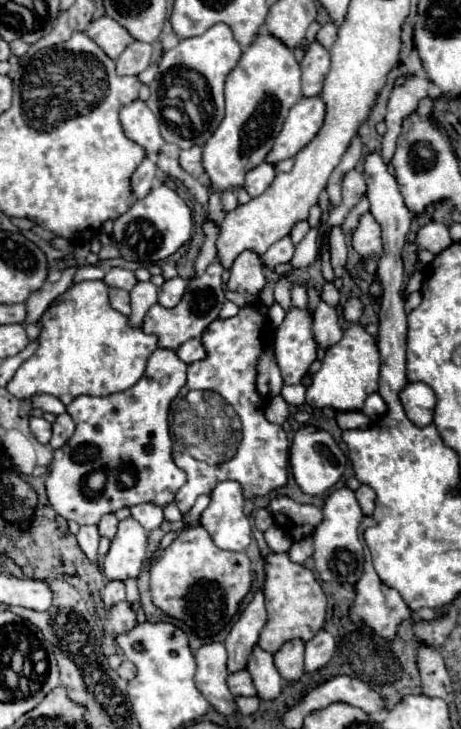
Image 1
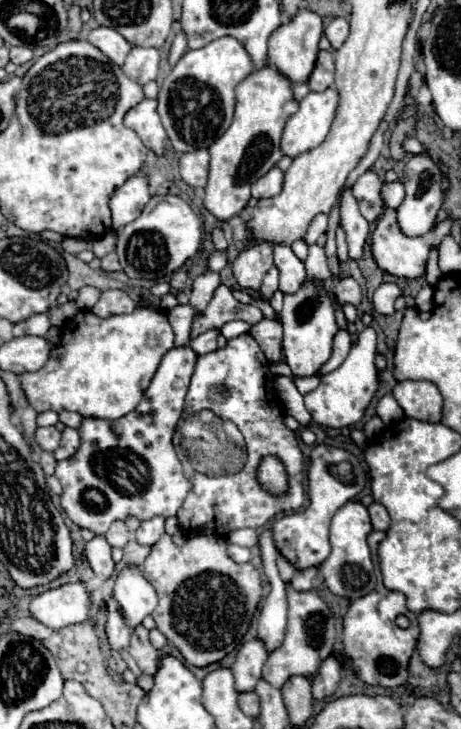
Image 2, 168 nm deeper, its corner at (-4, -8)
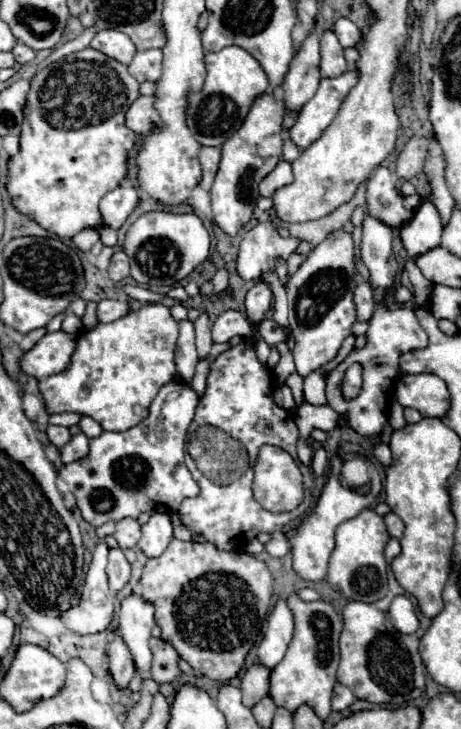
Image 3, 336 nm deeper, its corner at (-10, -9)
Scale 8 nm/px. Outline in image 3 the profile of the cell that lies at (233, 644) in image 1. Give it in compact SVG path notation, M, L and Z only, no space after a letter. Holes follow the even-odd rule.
M256 661L242 675L240 689L242 689L242 703L246 707L256 705L262 697L268 695L268 689L270 689L270 669L264 667L260 661Z

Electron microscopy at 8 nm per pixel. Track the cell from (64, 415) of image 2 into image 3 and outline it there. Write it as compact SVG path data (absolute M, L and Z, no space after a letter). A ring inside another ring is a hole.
M86 415L80 419L78 427L82 429L82 433L84 433L86 437L98 437L98 435L102 433L102 427L100 427L94 419L90 419L90 417L86 417Z

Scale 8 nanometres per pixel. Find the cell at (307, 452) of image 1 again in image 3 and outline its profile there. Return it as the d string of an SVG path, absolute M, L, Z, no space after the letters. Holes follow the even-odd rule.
M330 475L330 479L324 483L322 493L318 497L316 507L312 509L312 513L294 529L290 529L286 533L288 543L292 547L292 559L294 559L294 571L306 579L306 581L322 581L326 577L328 571L328 559L334 551L334 531L340 523L344 523L346 519L356 517L362 509L368 509L372 503L376 501L376 497L364 497L348 487L342 487L336 475Z

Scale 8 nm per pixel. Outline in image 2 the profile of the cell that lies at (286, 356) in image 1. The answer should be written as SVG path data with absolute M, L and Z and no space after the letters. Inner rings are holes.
M308 278L294 294L284 294L284 308L280 312L280 320L284 326L284 354L286 362L292 368L294 376L314 376L318 368L332 354L332 340L338 332L336 326L336 300L334 294L322 288L322 280Z

